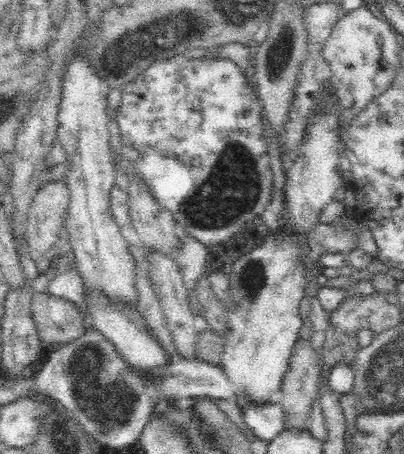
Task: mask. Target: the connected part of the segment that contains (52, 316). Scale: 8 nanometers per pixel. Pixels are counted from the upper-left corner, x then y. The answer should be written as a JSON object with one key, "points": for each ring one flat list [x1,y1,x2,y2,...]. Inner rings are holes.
{"points":[[49,289,33,290,31,316,39,339,50,348,68,344,86,333,84,314,78,305,55,296]]}

